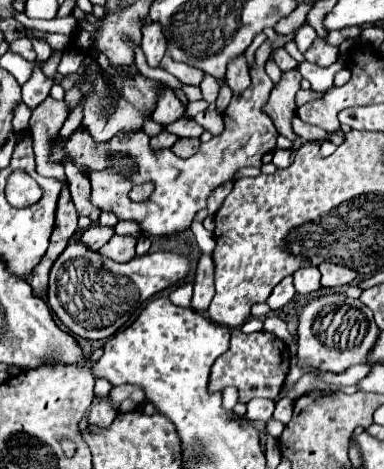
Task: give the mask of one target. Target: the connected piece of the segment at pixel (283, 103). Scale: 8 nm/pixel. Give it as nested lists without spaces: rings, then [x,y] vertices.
[[[296,69],[282,73],[282,79],[274,85],[264,109],[264,113],[274,121],[278,133],[290,141],[296,141],[296,135],[292,131],[292,117],[296,115],[294,95],[300,89],[300,81],[302,77]]]

